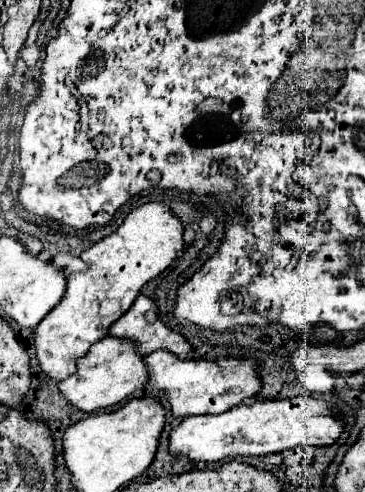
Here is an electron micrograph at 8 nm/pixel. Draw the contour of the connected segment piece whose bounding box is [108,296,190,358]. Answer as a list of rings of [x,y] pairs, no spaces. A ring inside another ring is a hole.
[[[138,296],[132,308],[110,326],[108,336],[132,340],[136,350],[144,356],[156,350],[168,350],[180,358],[186,358],[190,344],[180,334],[168,330],[160,320],[150,322],[146,314],[156,314],[156,304],[146,296]]]

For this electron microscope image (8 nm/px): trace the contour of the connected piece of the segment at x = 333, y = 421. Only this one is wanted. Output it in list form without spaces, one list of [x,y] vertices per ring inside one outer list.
[[[298,396],[286,400],[256,400],[216,416],[184,418],[168,436],[168,452],[172,456],[186,456],[194,462],[222,462],[242,456],[264,456],[282,452],[300,444],[330,446],[340,436],[344,422],[330,408],[328,402],[312,396]]]

